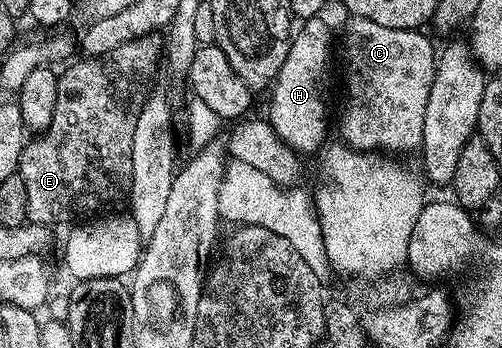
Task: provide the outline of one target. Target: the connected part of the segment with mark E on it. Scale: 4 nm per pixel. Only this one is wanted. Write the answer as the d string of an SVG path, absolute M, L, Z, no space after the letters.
M159 35L134 38L101 56L80 58L77 64L69 63L69 68L57 75L58 102L54 102L54 118L50 118L46 131L25 143L18 169L22 182L26 182L26 210L31 223L53 226L67 220L76 222L99 213L104 210L99 208L115 200L127 201L134 170L134 162L130 162L134 126L144 101L149 99L148 87L156 76L156 63L161 63L164 51L165 41Z

